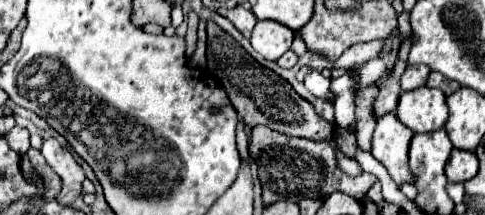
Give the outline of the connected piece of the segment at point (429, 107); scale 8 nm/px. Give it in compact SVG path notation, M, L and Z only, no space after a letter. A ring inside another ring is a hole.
M418 88L402 92L396 118L414 132L440 130L448 120L446 96L438 88Z

